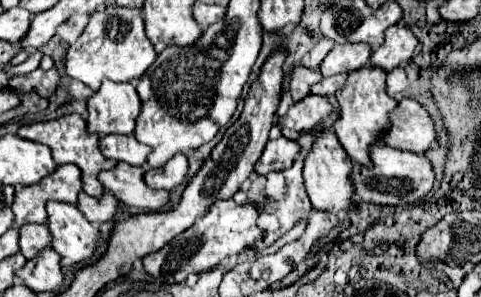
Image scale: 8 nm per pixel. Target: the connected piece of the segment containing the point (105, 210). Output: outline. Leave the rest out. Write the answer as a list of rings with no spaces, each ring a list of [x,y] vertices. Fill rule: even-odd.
[[[82,190],[82,194],[78,194],[78,202],[76,202],[78,210],[92,224],[102,224],[106,220],[112,220],[114,212],[116,212],[116,204],[118,204],[116,198],[108,190],[100,198],[94,198]]]

